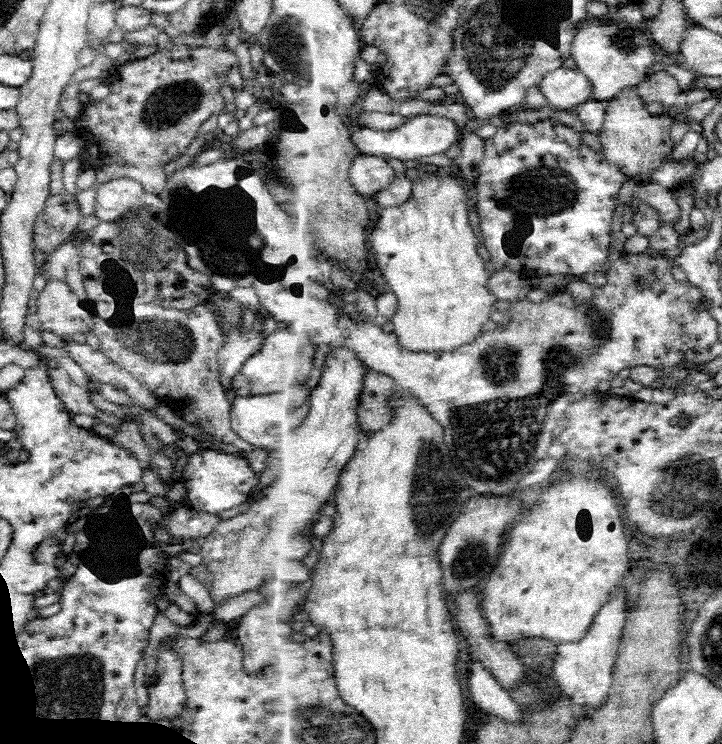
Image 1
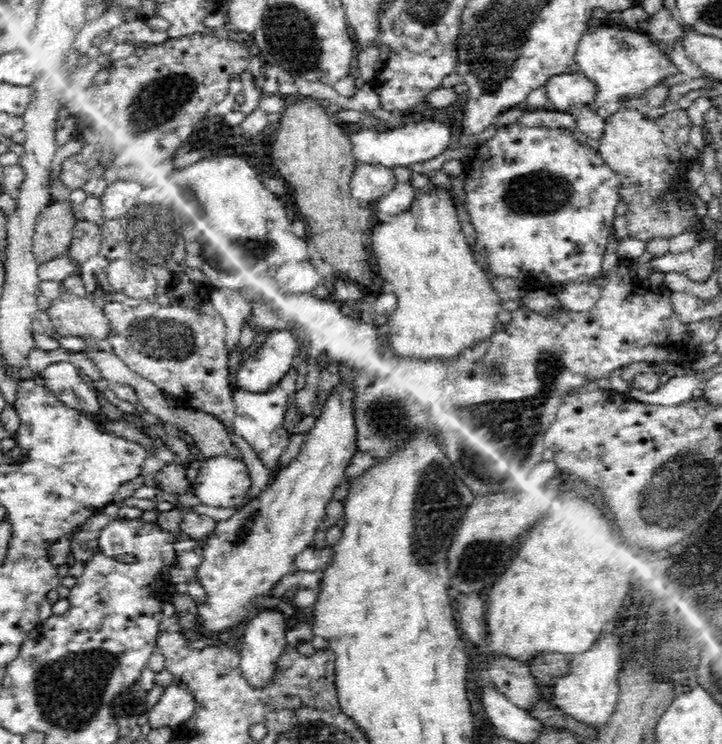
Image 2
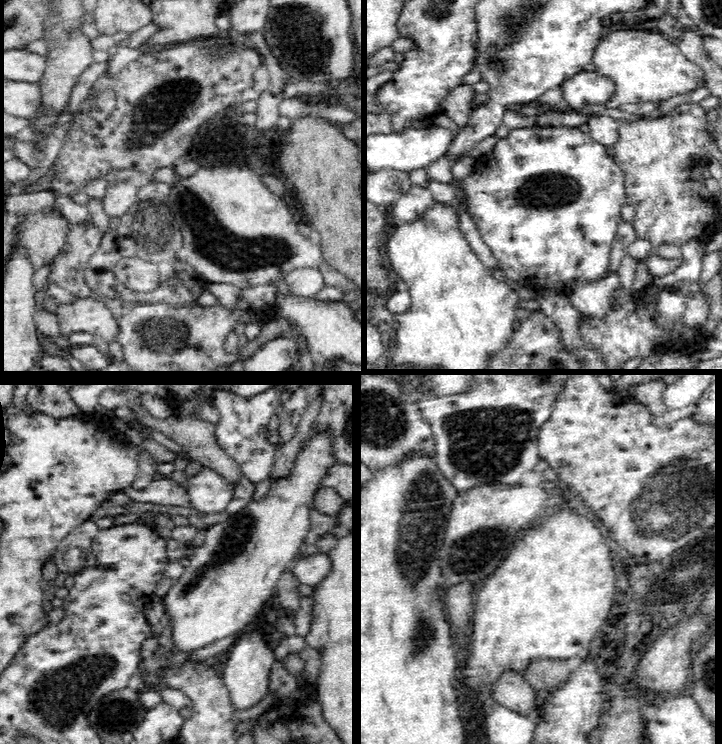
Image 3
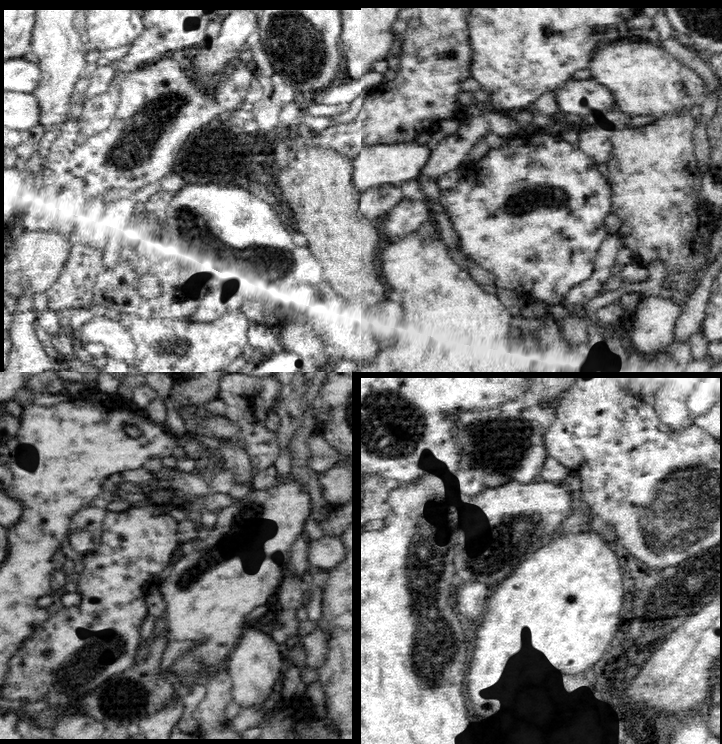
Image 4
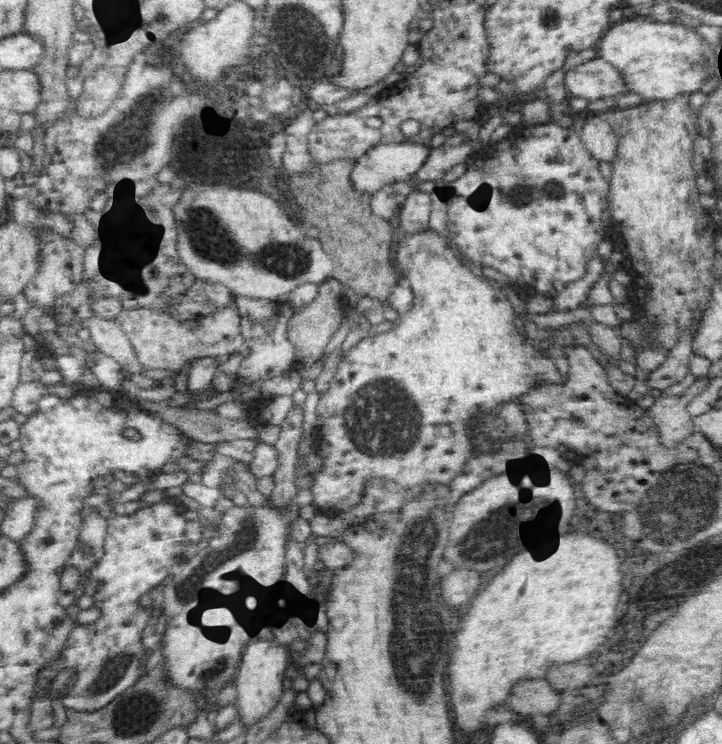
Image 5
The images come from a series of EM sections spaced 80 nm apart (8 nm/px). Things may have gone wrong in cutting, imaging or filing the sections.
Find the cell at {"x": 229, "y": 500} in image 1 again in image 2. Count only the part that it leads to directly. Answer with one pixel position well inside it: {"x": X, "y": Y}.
{"x": 223, "y": 481}

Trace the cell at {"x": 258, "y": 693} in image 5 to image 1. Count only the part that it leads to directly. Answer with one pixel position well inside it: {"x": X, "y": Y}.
{"x": 261, "y": 630}

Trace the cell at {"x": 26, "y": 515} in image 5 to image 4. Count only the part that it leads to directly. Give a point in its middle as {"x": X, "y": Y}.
{"x": 1, "y": 508}

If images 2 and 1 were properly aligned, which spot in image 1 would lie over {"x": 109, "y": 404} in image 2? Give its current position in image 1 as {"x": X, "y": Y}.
{"x": 105, "y": 406}

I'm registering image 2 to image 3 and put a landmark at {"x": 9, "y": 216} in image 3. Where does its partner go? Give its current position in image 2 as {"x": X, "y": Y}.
{"x": 10, "y": 220}

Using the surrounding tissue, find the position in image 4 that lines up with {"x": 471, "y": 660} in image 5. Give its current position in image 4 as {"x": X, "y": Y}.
{"x": 487, "y": 670}

